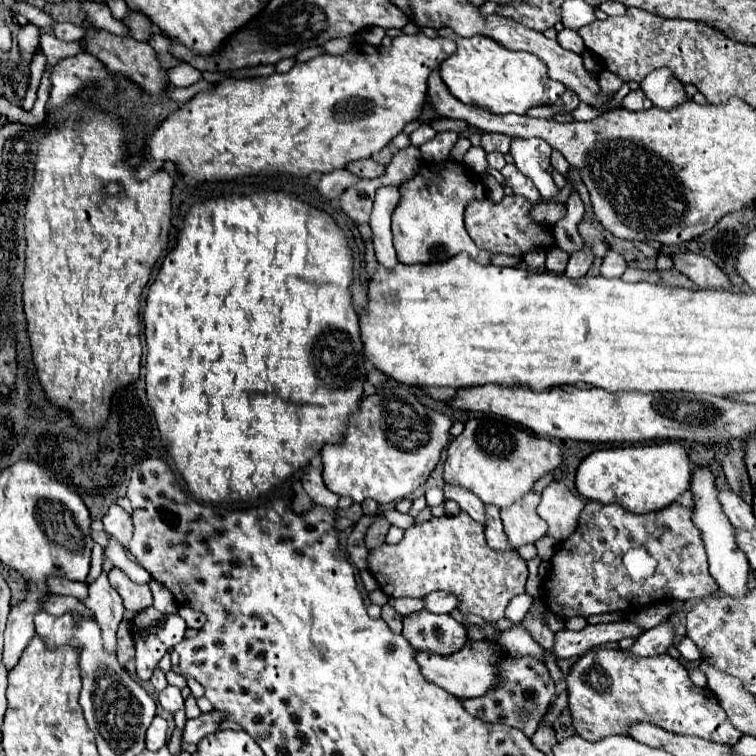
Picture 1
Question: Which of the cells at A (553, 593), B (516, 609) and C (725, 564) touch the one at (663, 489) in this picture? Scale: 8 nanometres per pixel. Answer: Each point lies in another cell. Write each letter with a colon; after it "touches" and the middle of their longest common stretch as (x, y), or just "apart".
A: touches (628, 509)
B: apart
C: touches (691, 477)

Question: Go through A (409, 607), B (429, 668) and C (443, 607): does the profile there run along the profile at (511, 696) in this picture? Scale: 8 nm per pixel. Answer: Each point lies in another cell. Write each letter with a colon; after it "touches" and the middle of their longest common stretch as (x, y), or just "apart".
A: apart
B: touches (495, 686)
C: apart

